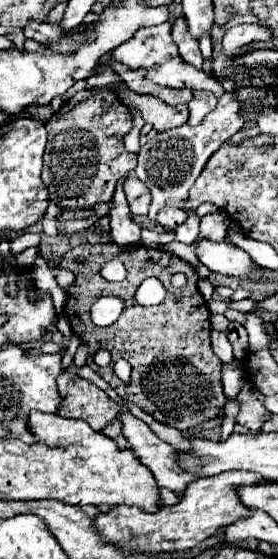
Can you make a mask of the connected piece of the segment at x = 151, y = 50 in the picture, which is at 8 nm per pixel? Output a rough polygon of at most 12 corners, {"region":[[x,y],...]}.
{"region":[[171,22],[139,30],[111,54],[171,88],[209,90],[221,84],[181,60]]}

